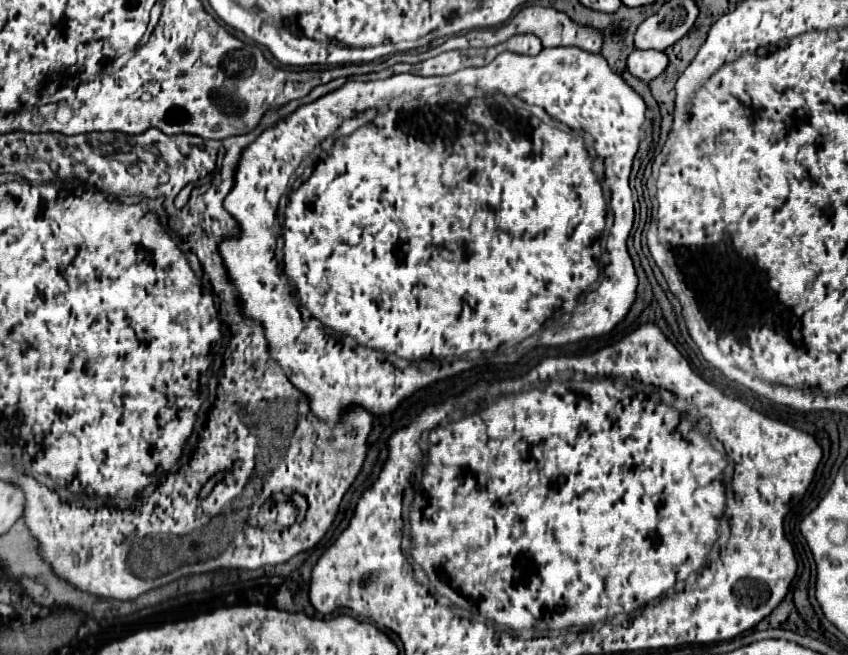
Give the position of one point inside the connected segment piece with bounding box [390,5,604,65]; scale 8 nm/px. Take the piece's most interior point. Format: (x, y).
(554, 28)

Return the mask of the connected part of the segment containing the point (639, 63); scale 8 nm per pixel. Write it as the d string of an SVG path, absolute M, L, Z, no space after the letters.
M634 49L628 57L628 71L640 77L644 83L656 79L668 67L668 55L656 49Z

